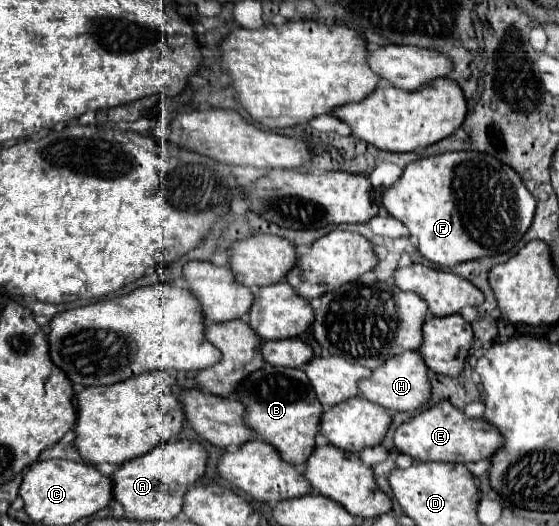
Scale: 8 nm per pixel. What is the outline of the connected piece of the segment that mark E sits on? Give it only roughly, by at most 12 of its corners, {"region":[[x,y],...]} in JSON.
{"region":[[440,401],[394,431],[414,461],[488,459],[502,443]]}

